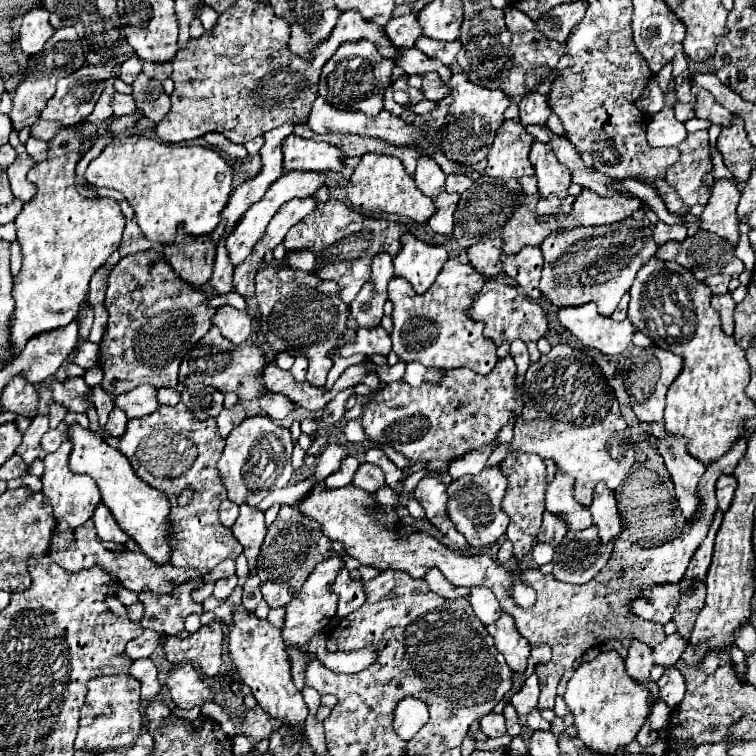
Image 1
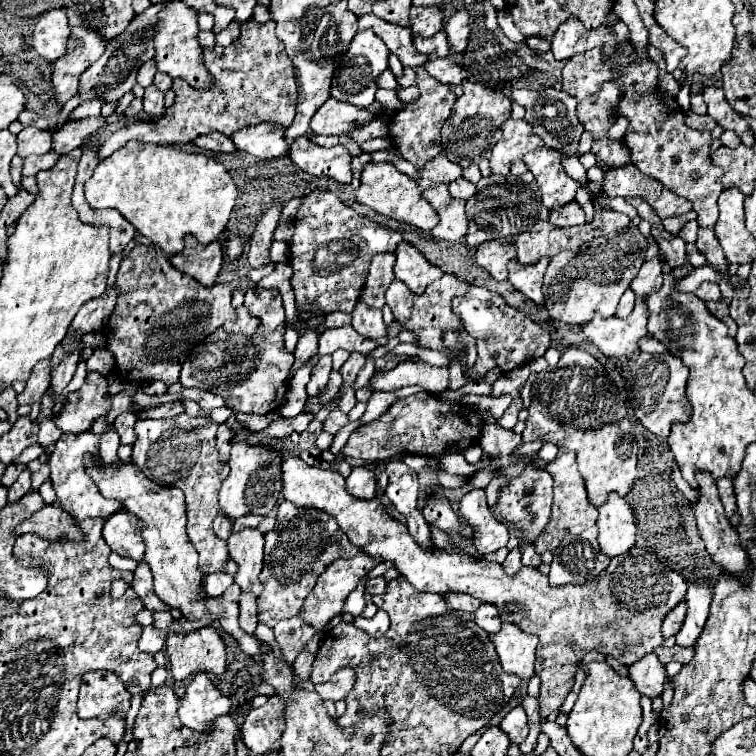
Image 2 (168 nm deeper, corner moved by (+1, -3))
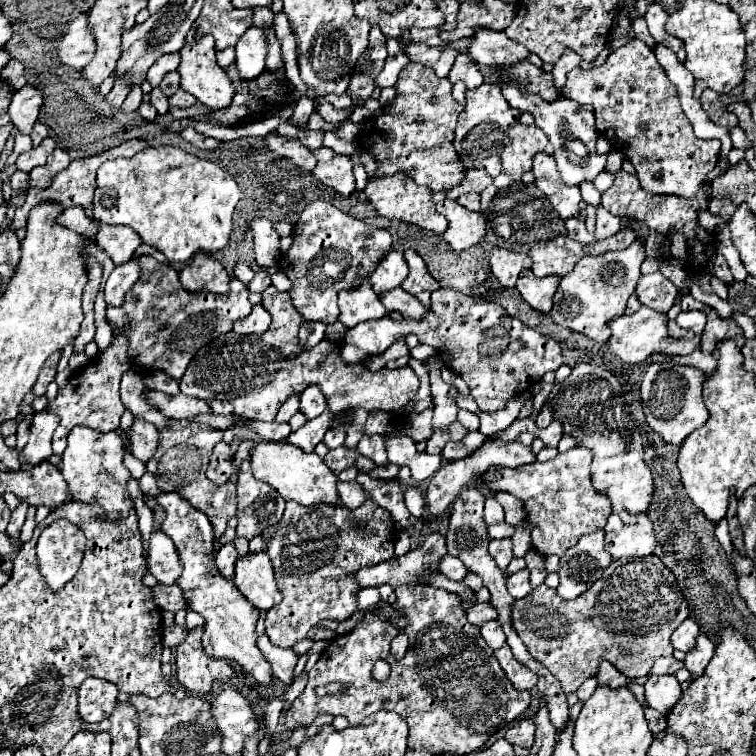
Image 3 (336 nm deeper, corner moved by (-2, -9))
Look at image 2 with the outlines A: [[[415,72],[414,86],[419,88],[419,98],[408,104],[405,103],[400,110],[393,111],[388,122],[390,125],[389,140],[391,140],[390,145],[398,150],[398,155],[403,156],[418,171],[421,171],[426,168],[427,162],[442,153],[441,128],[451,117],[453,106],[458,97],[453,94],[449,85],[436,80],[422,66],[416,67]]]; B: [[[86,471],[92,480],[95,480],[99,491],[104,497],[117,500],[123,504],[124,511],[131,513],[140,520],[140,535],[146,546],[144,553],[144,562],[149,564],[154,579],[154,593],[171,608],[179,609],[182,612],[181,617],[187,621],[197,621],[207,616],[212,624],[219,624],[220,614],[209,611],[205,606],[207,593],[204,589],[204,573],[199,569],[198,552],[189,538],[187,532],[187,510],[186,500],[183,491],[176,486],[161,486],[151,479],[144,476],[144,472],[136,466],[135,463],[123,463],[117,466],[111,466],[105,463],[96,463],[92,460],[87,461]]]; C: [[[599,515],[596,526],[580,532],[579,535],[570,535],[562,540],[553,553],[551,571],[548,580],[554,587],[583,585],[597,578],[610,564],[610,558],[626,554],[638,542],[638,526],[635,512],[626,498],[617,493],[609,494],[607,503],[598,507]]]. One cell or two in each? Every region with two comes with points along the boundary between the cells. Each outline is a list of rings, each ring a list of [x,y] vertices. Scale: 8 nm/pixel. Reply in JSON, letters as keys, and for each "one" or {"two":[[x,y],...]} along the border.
{"A":"one","B":"one","C":{"two":[[596,526],[598,546],[610,557]]}}

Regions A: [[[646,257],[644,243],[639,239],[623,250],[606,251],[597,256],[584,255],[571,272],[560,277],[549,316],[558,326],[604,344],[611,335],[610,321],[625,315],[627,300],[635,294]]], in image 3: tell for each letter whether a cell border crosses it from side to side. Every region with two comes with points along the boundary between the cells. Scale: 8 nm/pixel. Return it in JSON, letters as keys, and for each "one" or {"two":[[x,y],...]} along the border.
{"A":"one"}

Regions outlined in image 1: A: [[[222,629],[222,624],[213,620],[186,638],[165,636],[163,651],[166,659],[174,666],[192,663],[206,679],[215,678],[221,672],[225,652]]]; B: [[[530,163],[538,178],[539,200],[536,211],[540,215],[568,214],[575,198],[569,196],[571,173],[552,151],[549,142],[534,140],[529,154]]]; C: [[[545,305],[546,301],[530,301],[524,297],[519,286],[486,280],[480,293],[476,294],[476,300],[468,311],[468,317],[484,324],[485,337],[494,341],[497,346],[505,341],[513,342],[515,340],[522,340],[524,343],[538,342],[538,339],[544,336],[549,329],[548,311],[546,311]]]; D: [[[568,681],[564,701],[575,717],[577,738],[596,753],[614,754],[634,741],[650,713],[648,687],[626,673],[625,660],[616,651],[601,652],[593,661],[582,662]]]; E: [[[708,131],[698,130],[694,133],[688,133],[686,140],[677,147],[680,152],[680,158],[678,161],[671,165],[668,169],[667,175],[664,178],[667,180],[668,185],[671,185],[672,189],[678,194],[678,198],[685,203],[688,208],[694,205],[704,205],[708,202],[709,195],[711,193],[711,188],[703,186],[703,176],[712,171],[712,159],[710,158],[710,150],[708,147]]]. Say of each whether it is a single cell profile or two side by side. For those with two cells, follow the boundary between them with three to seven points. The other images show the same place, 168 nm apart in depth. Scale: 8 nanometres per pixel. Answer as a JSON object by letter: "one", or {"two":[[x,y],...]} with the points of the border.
{"A":"one","B":{"two":[[539,196],[552,194],[560,199],[568,196]]},"C":"one","D":"one","E":"one"}

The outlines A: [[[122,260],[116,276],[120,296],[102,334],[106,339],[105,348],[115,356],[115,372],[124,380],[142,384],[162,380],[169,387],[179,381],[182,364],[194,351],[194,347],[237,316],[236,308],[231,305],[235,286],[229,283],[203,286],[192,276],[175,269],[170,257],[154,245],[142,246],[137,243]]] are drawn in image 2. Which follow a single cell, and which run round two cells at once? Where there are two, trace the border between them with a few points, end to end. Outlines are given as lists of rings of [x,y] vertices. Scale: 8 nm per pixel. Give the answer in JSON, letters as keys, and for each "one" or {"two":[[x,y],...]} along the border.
{"A":"one"}

